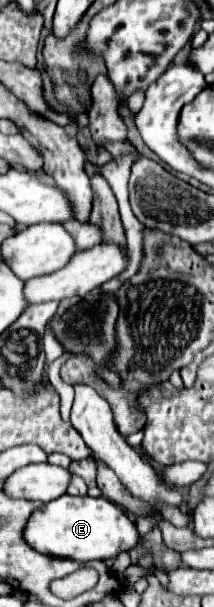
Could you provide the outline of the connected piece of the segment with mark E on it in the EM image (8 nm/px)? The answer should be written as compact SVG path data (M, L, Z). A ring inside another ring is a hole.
M63 494L37 508L23 528L23 538L33 550L39 550L41 554L77 562L109 560L121 552L129 552L139 542L137 528L121 506L109 502L107 498L69 494Z

